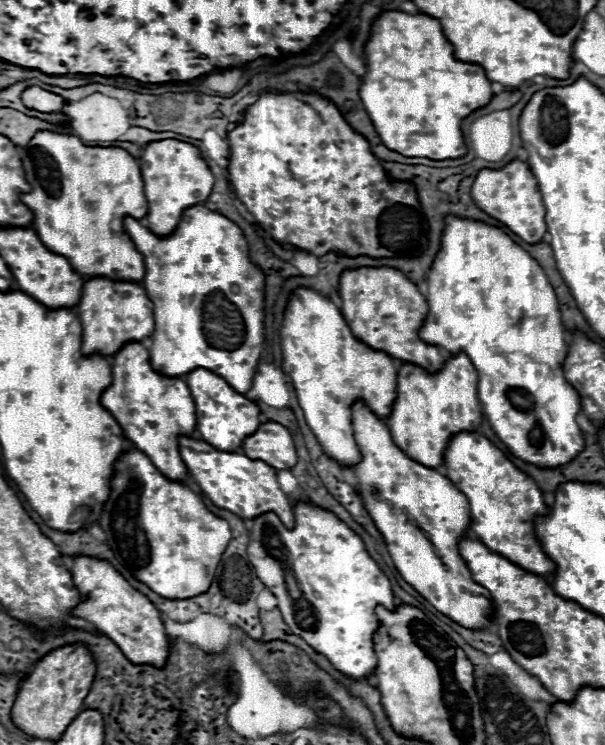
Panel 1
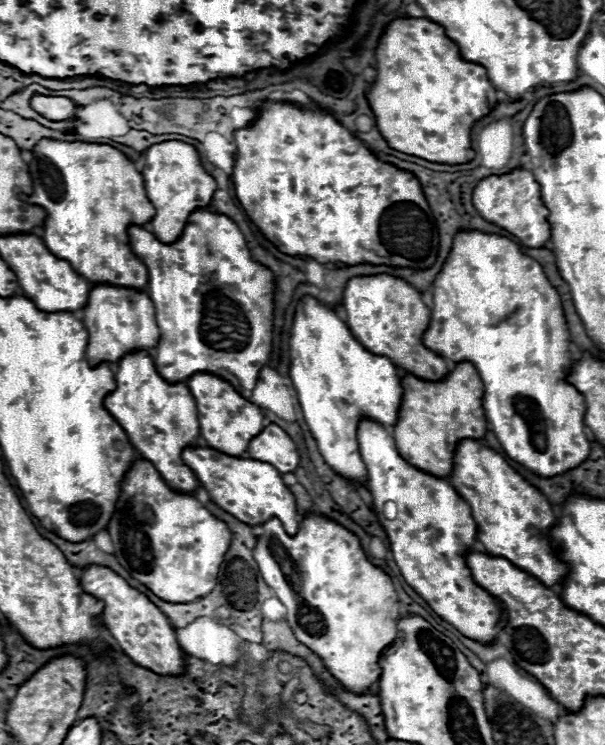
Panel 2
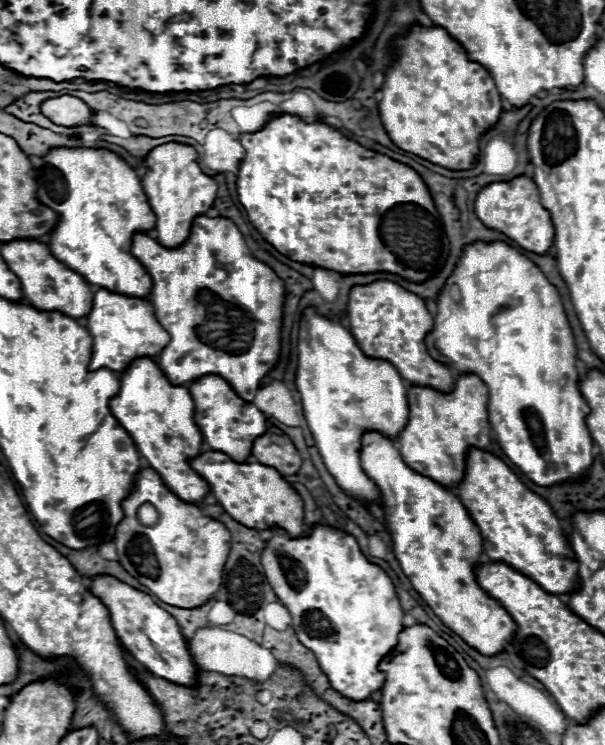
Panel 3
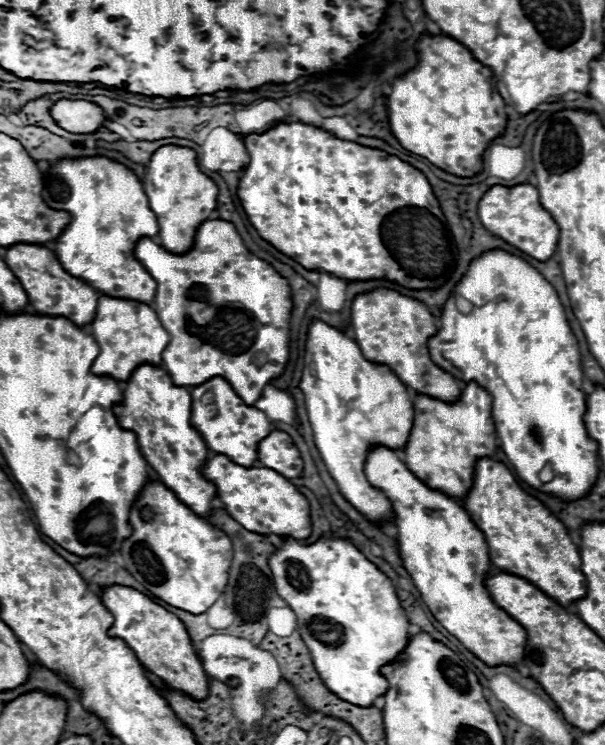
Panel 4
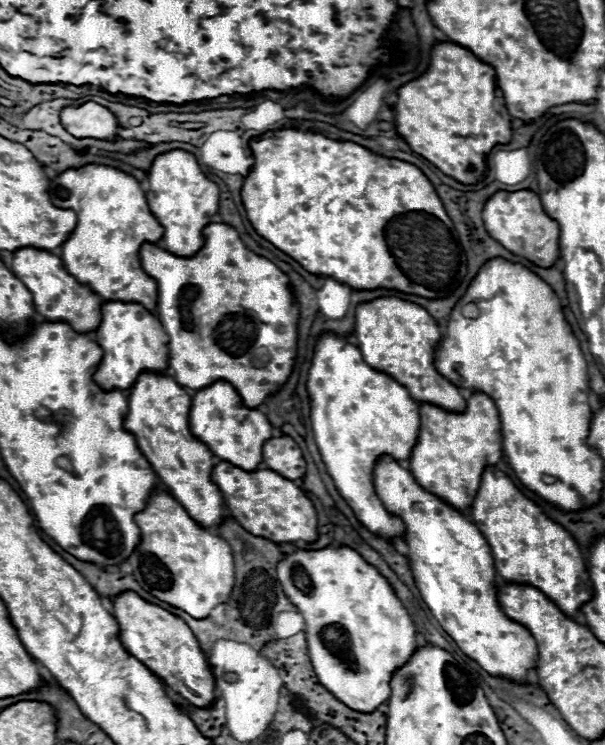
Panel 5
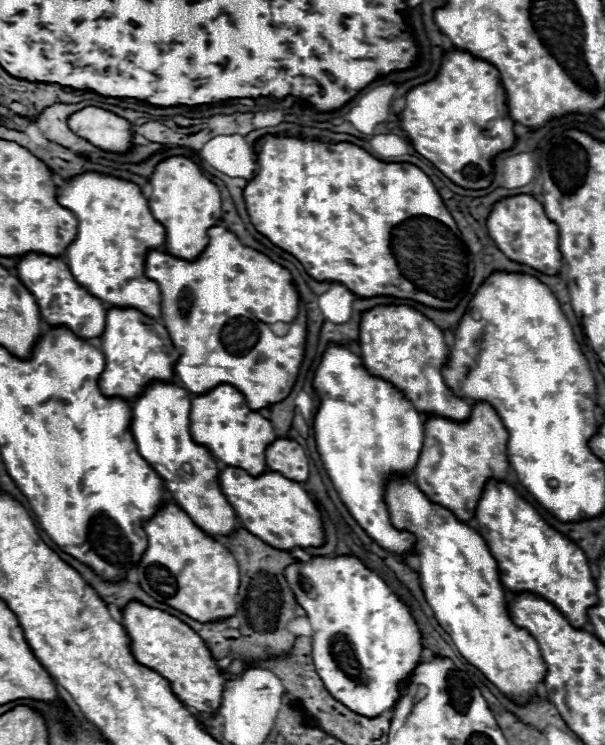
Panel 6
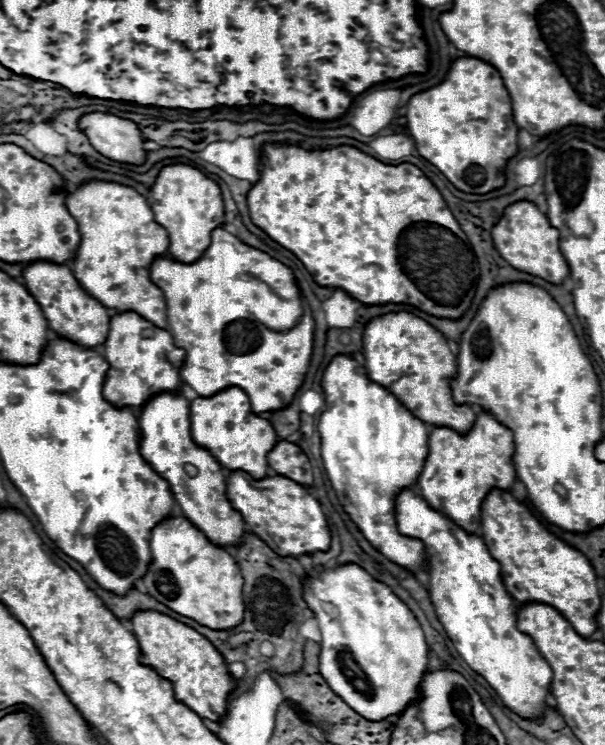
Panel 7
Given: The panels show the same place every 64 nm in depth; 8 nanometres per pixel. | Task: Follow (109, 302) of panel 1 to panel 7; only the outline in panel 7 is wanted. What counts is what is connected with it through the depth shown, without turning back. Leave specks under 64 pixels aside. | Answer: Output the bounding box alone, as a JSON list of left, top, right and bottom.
[102,312,184,410]

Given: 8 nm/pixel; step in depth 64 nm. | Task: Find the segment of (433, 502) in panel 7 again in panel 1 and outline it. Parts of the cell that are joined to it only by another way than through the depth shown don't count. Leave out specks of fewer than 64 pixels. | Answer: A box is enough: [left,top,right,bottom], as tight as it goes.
[386,352,482,468]

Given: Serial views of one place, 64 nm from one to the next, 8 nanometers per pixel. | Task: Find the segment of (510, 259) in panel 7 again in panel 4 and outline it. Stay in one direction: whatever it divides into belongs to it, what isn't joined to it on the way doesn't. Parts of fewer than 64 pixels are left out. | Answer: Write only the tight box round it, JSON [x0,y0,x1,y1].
[478,184,560,262]

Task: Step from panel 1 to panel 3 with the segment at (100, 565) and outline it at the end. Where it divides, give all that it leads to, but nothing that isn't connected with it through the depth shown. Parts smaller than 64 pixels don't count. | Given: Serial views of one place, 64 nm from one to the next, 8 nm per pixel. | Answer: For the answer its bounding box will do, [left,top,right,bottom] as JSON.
[92,576,196,686]

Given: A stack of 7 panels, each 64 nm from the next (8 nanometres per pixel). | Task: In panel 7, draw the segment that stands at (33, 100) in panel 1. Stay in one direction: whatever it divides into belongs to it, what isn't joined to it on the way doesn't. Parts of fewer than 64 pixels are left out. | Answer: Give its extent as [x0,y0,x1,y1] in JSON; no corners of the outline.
[80,112,146,166]

